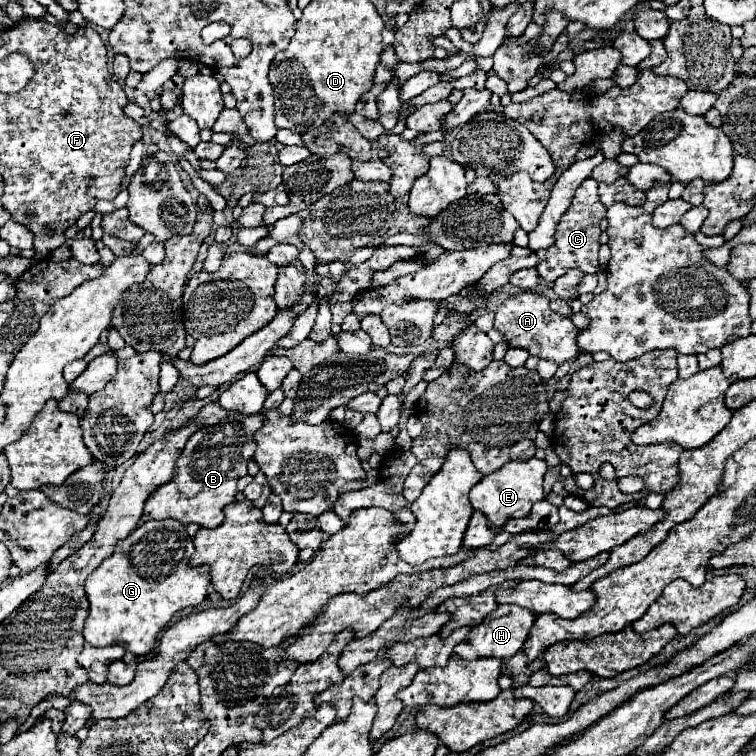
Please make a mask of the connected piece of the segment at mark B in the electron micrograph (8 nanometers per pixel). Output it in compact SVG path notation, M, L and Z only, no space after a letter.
M210 402L210 404L202 406L200 412L192 420L200 420L200 422L204 422L204 426L188 438L188 442L186 442L186 446L176 462L172 480L168 484L158 486L158 490L154 490L150 494L150 498L146 500L142 520L174 518L174 520L180 520L182 524L194 522L194 524L204 526L204 528L216 528L224 520L224 514L222 514L224 506L234 502L234 496L238 492L236 482L240 476L248 474L246 464L254 456L254 434L258 430L258 426L262 426L262 412L244 416L244 414L238 414L236 410L224 410L222 406L218 406L218 402Z

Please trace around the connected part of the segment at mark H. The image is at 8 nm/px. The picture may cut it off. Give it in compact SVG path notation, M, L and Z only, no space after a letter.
M500 604L494 612L490 612L484 618L482 624L478 624L470 630L468 638L454 648L454 654L458 654L464 660L474 660L474 658L480 658L480 656L494 656L494 658L508 660L522 648L534 620L536 620L534 612L530 612L526 608L520 608L520 606L514 606L514 604Z

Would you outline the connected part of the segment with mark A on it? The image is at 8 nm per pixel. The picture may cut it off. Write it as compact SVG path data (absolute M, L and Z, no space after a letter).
M524 292L524 294L518 294L518 296L506 298L496 310L494 328L500 330L506 336L508 346L524 348L532 356L538 356L538 358L544 358L544 360L552 360L558 366L562 366L564 362L574 360L580 354L580 350L576 346L578 328L574 326L570 316L562 316L562 314L550 312L546 296Z

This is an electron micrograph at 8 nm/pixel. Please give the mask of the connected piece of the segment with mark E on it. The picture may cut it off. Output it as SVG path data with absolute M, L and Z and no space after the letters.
M528 458L526 462L508 462L506 466L502 466L502 470L496 470L488 476L484 476L472 490L470 490L470 502L476 510L484 512L490 520L490 526L494 530L498 530L502 526L502 522L506 522L508 518L522 518L526 514L530 514L532 506L540 500L544 500L544 474L546 474L548 466L546 460L540 458Z

